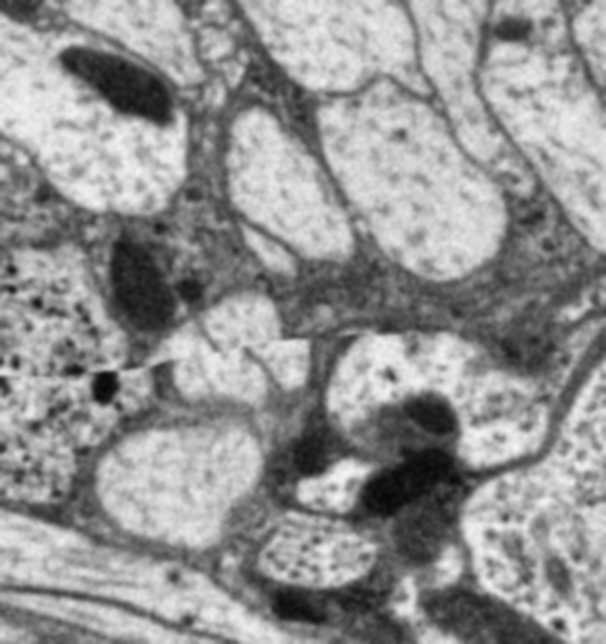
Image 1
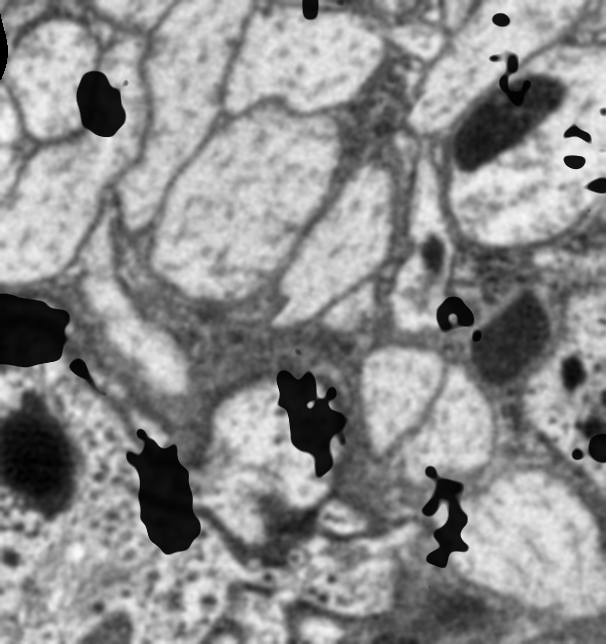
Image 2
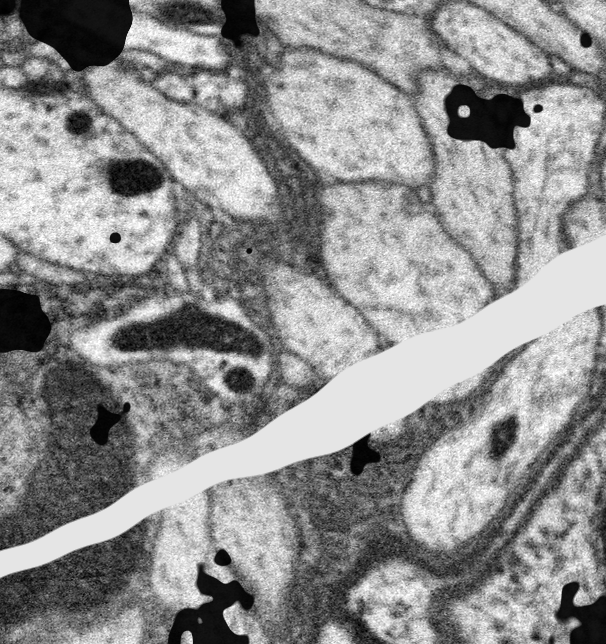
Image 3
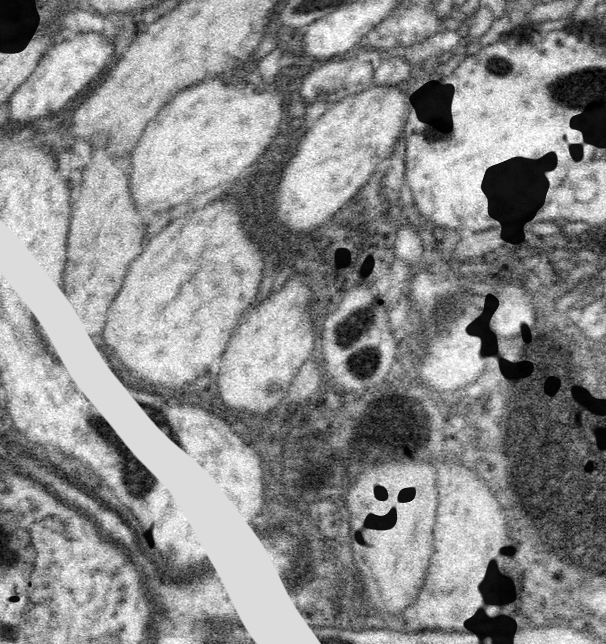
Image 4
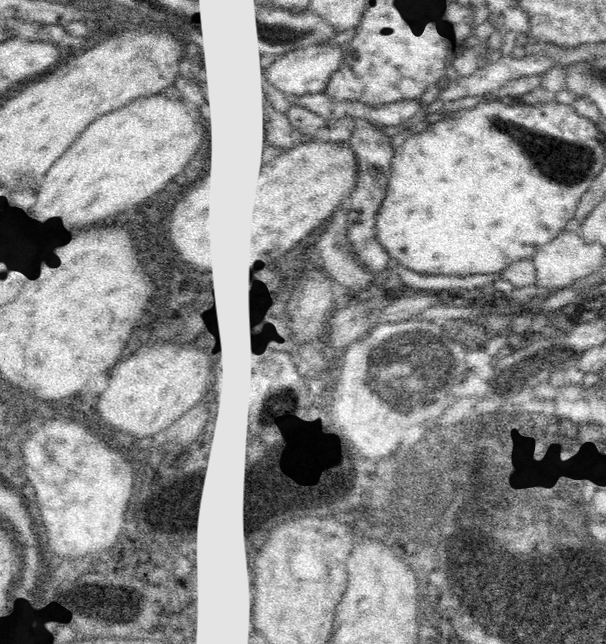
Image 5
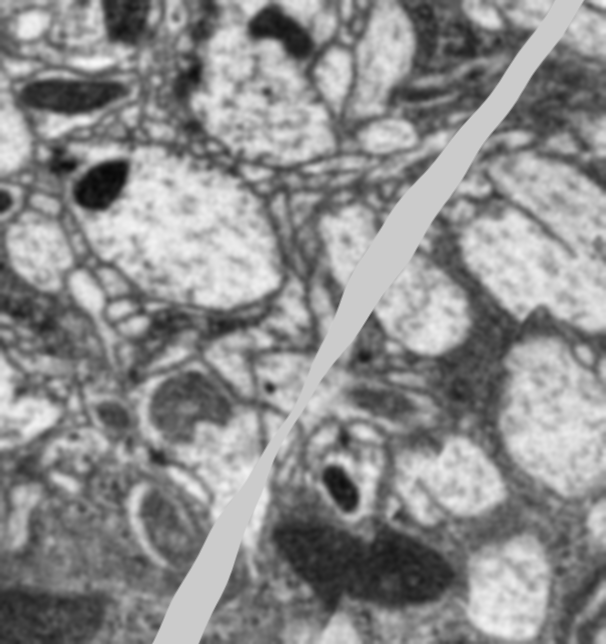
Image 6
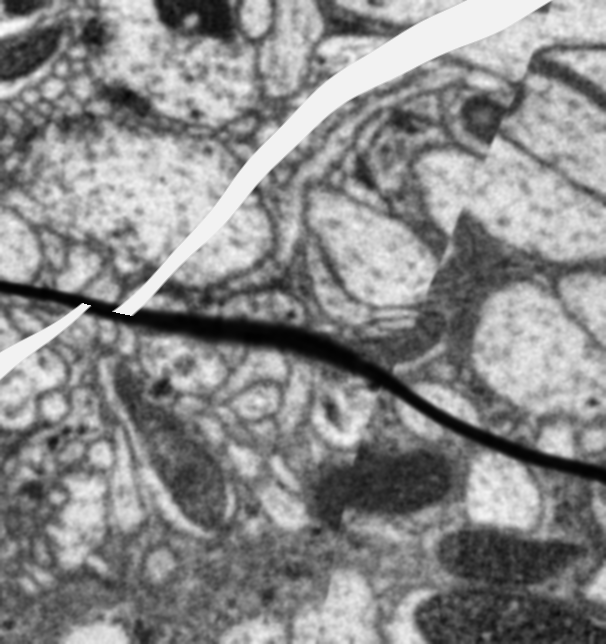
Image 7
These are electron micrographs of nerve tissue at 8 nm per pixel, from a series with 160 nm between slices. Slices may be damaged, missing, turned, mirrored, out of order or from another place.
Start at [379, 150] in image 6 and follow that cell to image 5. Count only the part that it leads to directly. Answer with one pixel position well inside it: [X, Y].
[306, 71]

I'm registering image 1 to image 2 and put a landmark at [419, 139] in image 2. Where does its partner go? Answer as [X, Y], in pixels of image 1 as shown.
[229, 112]

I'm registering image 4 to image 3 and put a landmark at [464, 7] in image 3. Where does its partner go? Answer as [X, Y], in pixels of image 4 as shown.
[99, 20]

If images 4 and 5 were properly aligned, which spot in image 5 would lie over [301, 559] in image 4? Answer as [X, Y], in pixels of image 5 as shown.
[161, 577]

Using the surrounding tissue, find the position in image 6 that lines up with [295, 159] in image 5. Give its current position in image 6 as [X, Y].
[340, 212]

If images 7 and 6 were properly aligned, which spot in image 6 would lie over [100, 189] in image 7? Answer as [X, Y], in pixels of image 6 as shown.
[157, 220]

